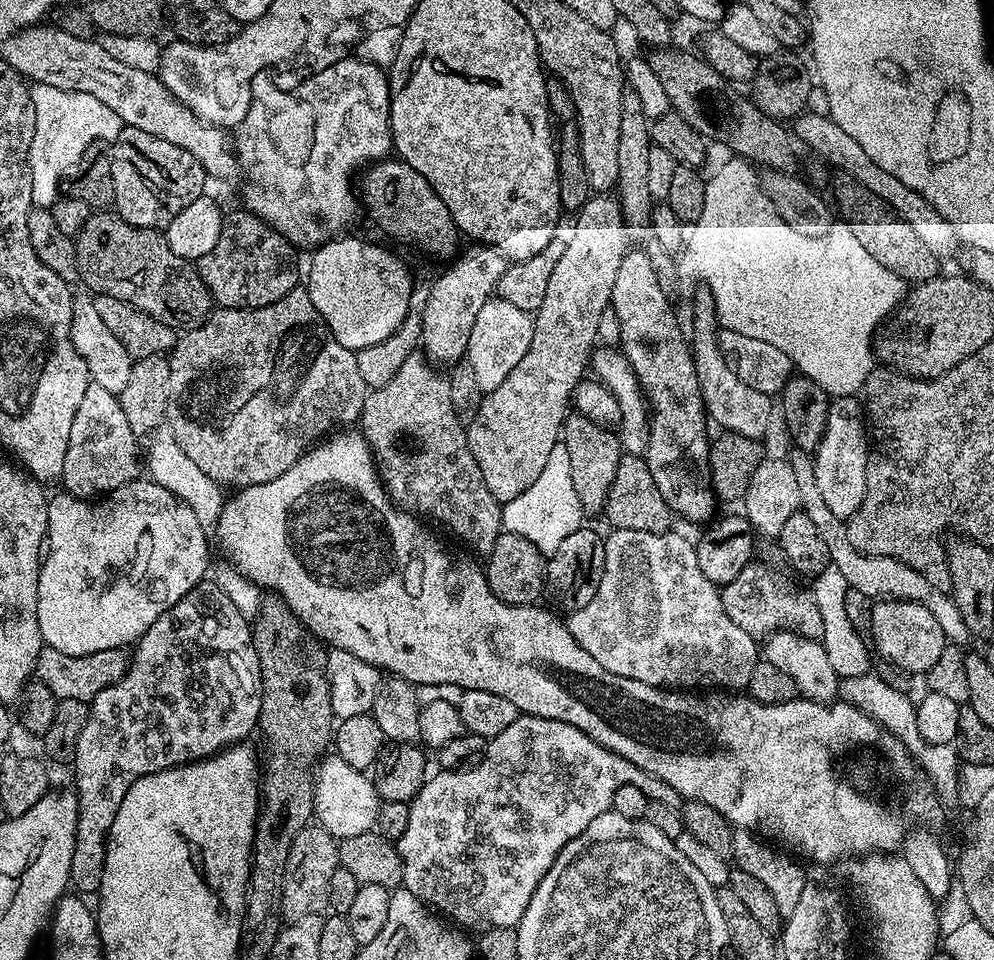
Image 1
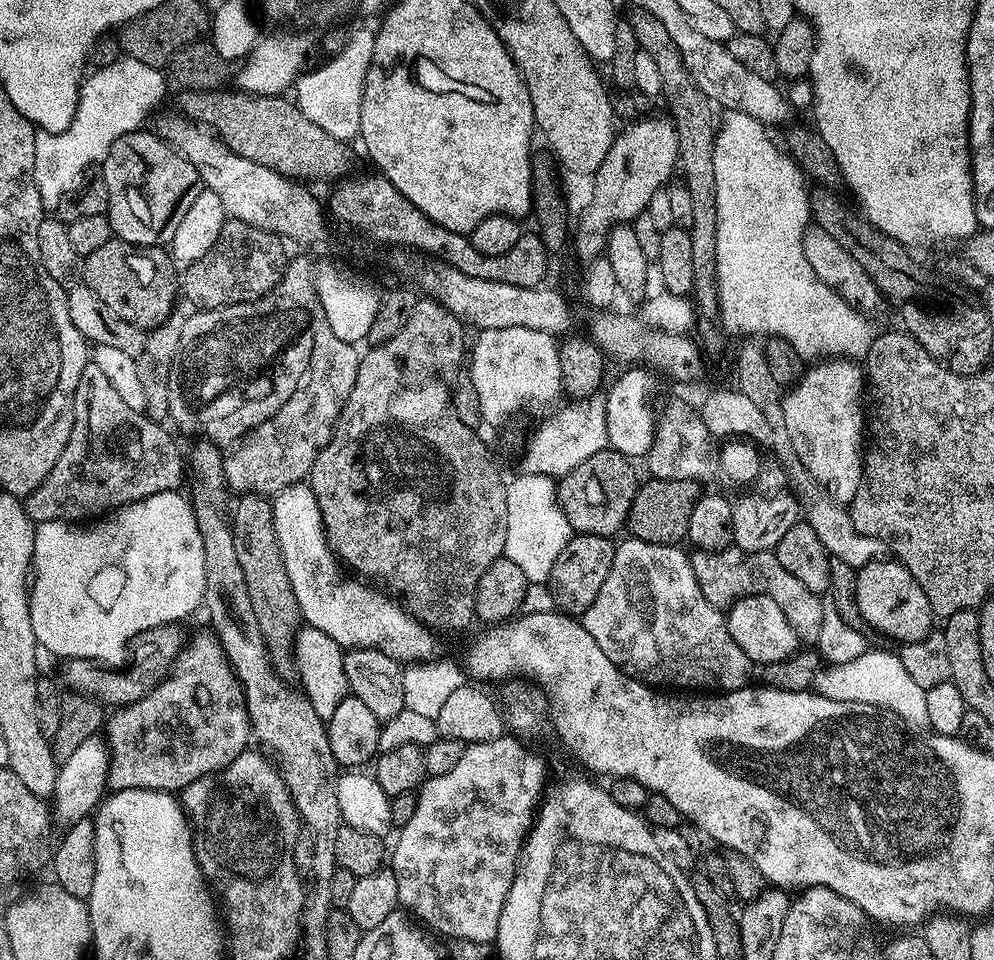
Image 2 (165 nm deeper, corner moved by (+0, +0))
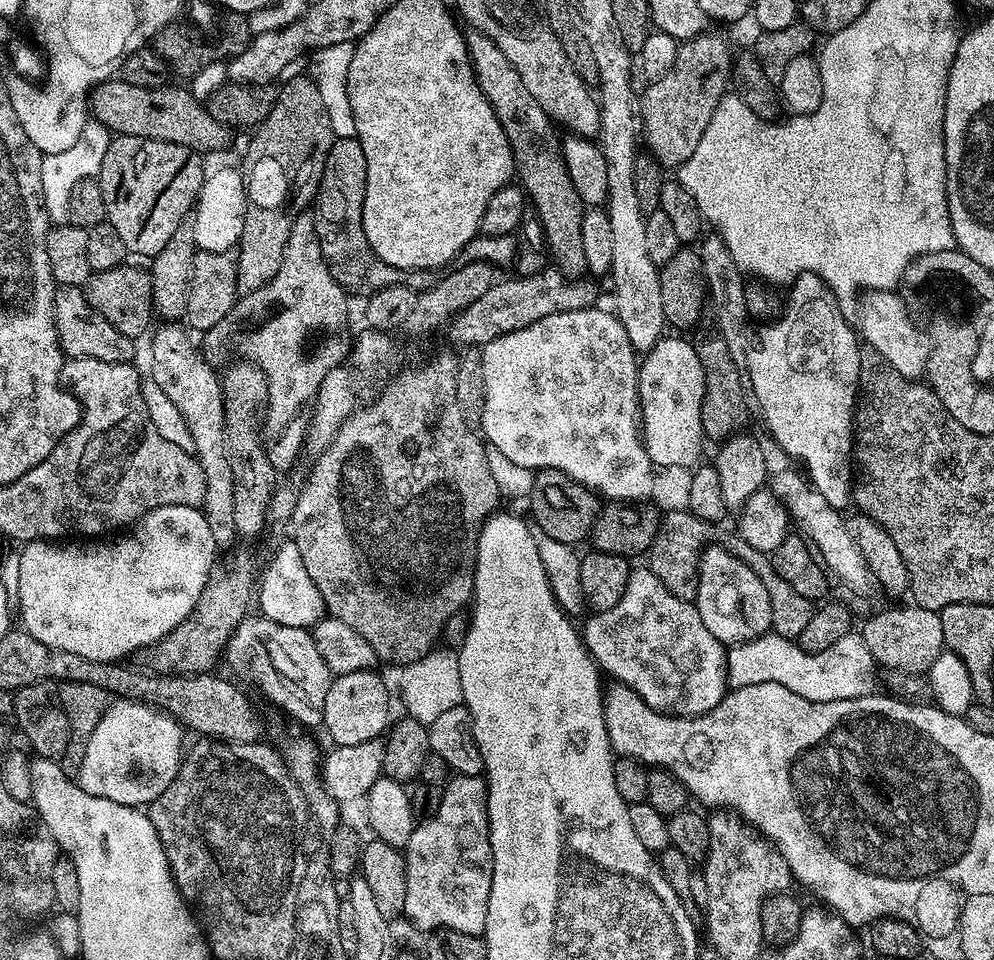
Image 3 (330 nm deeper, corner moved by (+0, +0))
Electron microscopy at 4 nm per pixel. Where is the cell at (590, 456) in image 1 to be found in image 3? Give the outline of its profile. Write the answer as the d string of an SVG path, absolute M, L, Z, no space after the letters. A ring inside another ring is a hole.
M472 30L467 33L466 39L468 57L478 86L494 110L506 134L506 142L510 142L515 179L519 187L524 189L531 211L535 212L544 227L548 255L563 276L583 277L586 272L586 254L582 251L582 218L586 206L578 198L574 182L570 182L570 172L566 170L562 138L557 125L546 114L546 110L538 106L538 101L531 96L530 90L526 90L522 78L518 78L518 70L514 70L514 66L506 62L506 54L502 54L502 50L494 46L489 36Z

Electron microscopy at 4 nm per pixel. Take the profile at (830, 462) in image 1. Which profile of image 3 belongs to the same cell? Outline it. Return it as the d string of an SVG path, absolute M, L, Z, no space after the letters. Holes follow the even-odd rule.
M803 272L797 280L792 281L787 289L788 300L783 305L782 311L777 319L771 322L761 323L760 329L751 333L748 345L746 346L746 362L743 367L746 369L746 380L750 385L750 392L753 397L760 399L760 408L764 411L764 422L768 426L768 432L776 439L776 444L788 456L793 456L796 460L804 463L803 471L813 488L818 494L830 502L830 506L844 510L847 504L853 503L852 486L854 480L854 413L856 401L858 399L858 389L860 386L860 354L862 351L861 341L858 339L858 332L855 327L850 325L849 317L840 313L840 308L836 304L836 296L830 290L828 283L813 272Z

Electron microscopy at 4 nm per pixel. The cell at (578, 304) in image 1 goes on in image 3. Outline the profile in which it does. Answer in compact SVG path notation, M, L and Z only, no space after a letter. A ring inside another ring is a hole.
M715 30L703 32L680 44L674 66L658 79L651 81L642 92L638 112L642 117L642 132L648 135L647 151L665 169L679 169L694 154L706 126L714 115L718 102L729 91L732 79L734 52L728 49L728 40Z

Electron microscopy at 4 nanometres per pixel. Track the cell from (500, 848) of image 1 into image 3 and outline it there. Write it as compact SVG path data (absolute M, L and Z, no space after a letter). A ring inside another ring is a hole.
M453 775L443 785L442 806L434 818L419 821L410 834L410 842L402 850L406 866L406 906L404 916L424 934L437 928L458 930L462 934L483 937L486 930L486 910L490 906L492 881L492 847L488 833L488 785L483 775Z

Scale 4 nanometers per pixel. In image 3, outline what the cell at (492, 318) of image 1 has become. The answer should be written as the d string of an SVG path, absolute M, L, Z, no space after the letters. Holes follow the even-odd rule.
M593 306L582 310L550 314L550 318L542 318L542 322L534 322L534 326L526 326L526 330L514 330L514 334L494 338L494 342L483 345L482 355L484 377L486 378L482 436L489 445L496 447L502 454L510 458L510 462L516 463L518 466L533 470L542 468L558 470L608 502L644 502L651 497L656 472L650 454L646 454L640 426L638 354L633 350L630 338L626 338L626 326L622 326L615 311L603 312L600 306Z

